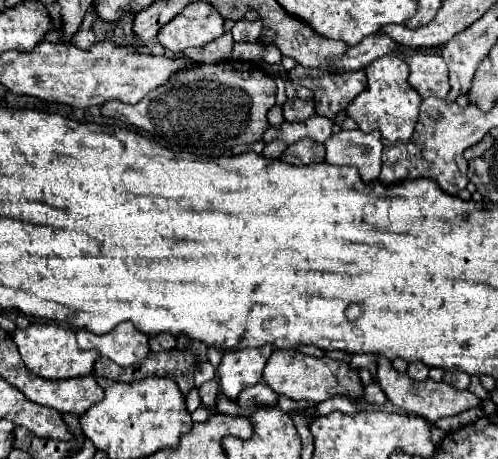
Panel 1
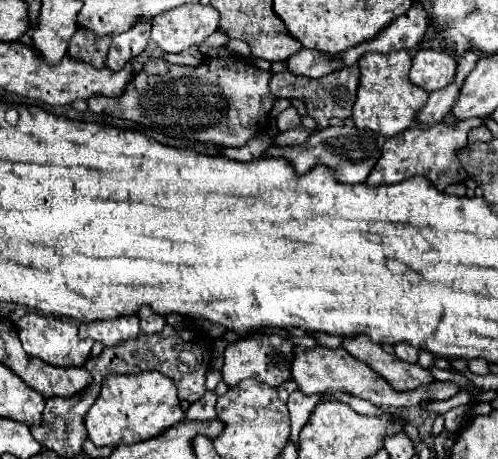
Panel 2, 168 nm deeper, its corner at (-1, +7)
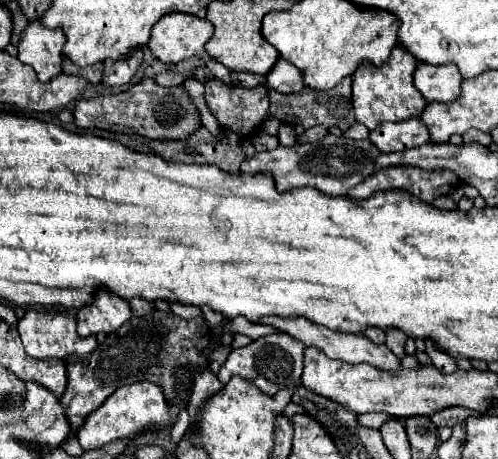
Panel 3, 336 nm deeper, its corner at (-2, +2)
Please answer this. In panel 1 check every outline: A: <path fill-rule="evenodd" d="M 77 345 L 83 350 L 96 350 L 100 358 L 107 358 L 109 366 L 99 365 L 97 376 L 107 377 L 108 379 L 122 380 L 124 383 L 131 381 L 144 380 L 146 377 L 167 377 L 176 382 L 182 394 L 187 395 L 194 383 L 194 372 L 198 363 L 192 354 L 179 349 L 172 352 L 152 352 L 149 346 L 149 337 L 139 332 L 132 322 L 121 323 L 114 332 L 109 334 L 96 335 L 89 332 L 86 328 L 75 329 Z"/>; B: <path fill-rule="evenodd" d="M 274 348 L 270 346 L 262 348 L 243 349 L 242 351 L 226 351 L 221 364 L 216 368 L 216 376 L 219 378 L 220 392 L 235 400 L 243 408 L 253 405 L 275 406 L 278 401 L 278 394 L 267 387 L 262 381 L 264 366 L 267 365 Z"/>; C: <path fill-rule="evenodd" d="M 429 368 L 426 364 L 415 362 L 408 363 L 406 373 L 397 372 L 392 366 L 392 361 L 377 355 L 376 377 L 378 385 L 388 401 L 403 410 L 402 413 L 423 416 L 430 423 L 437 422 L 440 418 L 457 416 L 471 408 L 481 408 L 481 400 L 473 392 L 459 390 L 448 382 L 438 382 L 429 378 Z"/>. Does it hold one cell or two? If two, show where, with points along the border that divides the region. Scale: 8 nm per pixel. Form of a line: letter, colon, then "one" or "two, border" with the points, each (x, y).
A: two, border (151, 350), (145, 359), (129, 367), (119, 366), (111, 360), (109, 361)
B: two, border (261, 381), (246, 388), (234, 399)
C: two, border (405, 373), (416, 380), (429, 378)

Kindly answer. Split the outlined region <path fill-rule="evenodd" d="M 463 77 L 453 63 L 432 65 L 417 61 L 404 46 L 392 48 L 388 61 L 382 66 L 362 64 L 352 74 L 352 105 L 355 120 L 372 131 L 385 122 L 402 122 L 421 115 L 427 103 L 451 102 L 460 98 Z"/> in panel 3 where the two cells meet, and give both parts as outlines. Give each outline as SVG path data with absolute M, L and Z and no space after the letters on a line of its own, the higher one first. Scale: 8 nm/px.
M398 43L382 66L362 64L352 74L352 105L355 120L372 131L385 122L402 122L425 111L427 101L413 83L417 58Z
M418 61L413 83L427 103L451 102L460 98L463 77L453 63L432 65Z

